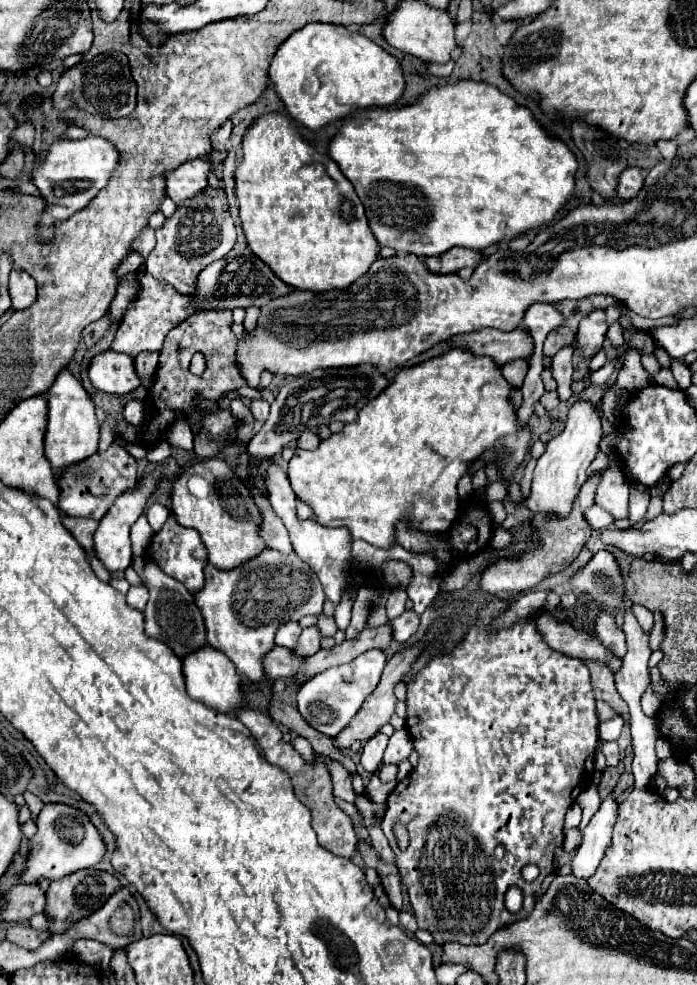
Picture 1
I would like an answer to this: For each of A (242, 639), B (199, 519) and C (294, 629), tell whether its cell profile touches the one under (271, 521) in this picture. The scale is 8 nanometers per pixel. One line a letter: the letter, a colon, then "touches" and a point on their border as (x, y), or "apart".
A: touches (280, 551)
B: touches (260, 519)
C: apart

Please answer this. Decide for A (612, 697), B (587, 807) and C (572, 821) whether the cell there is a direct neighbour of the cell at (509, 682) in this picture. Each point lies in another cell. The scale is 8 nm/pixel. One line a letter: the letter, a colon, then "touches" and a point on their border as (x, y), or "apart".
A: touches (589, 677)
B: touches (582, 791)
C: touches (566, 812)

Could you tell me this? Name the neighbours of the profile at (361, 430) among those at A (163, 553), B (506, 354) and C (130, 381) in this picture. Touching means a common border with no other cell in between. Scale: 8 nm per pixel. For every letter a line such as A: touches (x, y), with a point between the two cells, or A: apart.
A: apart
B: touches (478, 354)
C: apart

